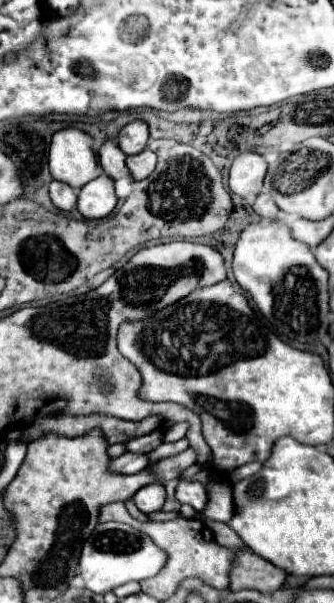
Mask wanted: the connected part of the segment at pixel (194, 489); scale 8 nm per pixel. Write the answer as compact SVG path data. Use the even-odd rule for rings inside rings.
M182 480L176 486L176 500L180 504L190 504L192 508L196 508L200 512L206 504L206 490L198 482L184 482Z

